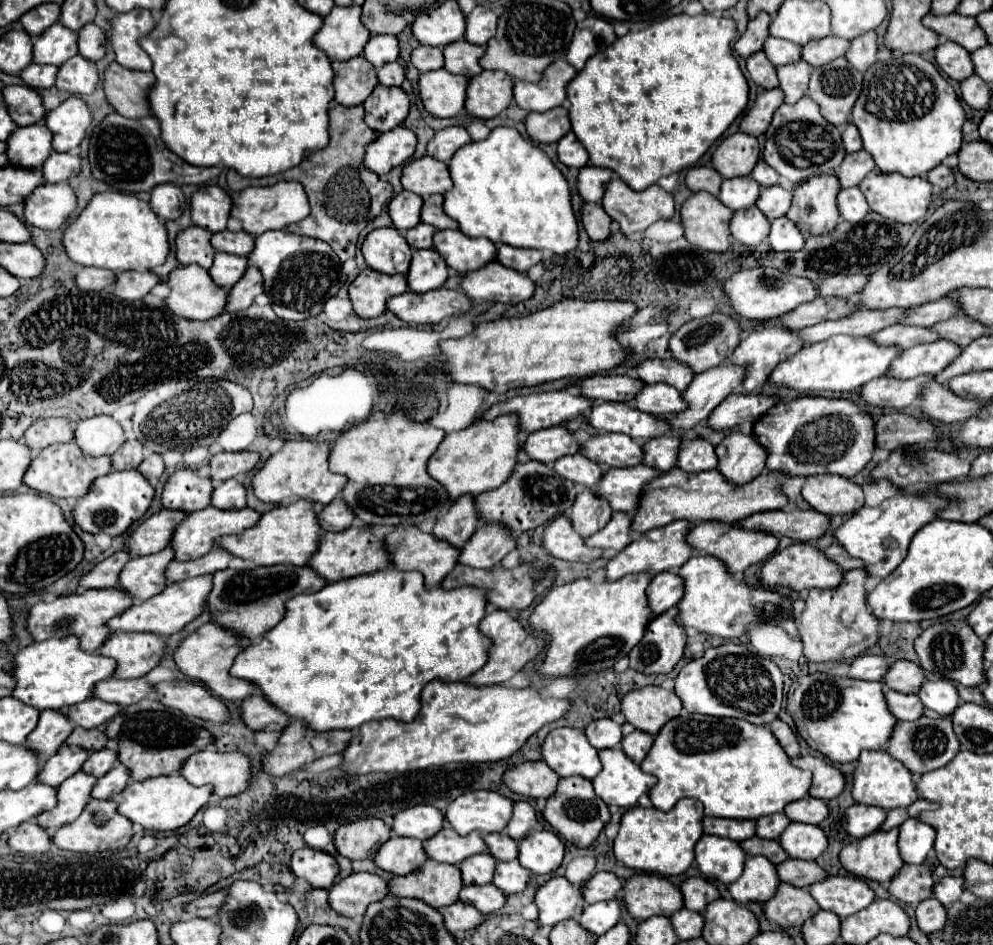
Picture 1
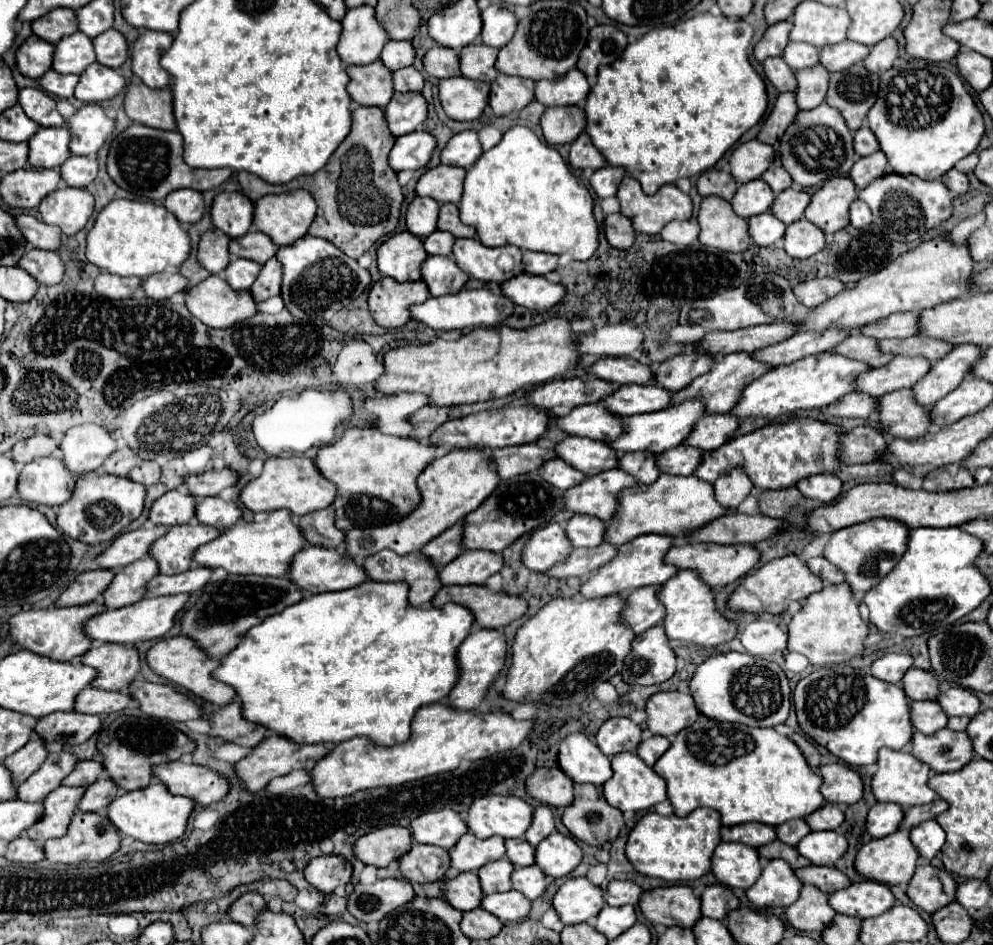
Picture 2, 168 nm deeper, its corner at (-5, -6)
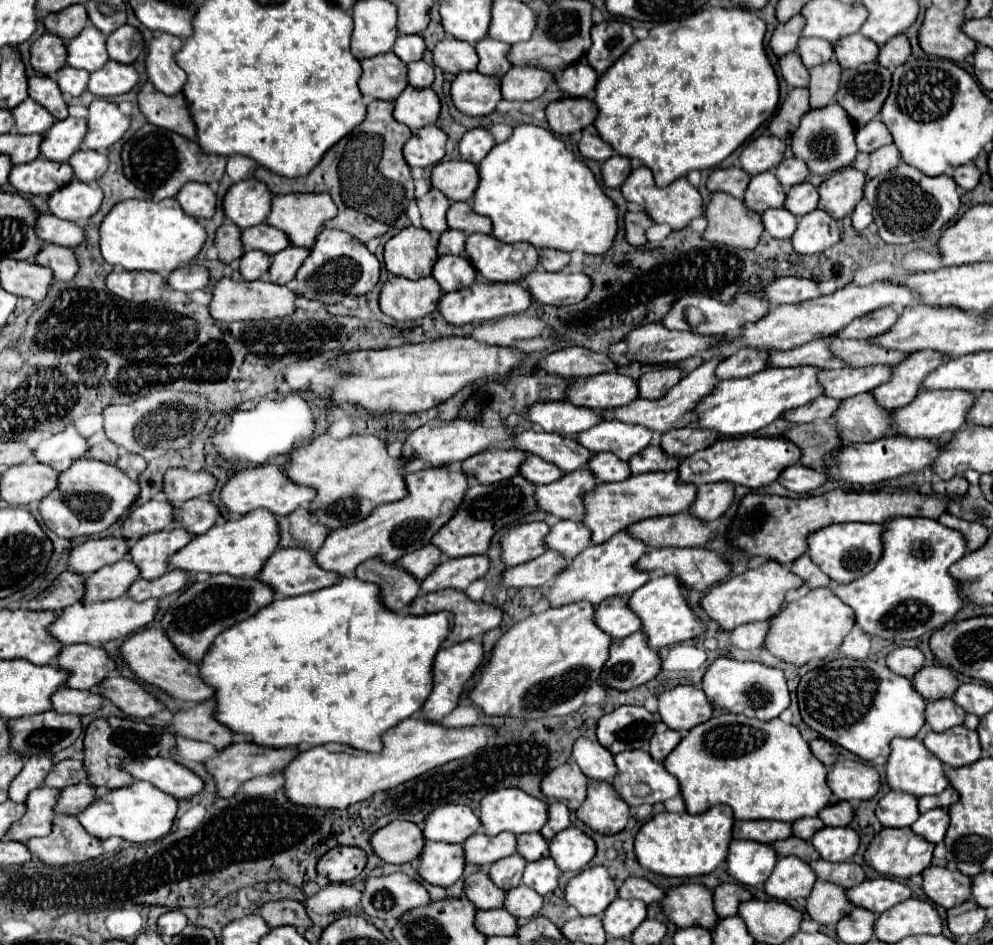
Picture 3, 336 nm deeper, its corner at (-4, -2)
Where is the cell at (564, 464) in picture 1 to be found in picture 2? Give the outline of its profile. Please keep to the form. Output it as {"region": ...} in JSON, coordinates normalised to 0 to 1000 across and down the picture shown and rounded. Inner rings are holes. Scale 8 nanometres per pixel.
{"region":[[[566,486],[550,488],[550,490],[546,492],[544,501],[546,501],[546,505],[548,505],[552,511],[556,511],[558,515],[562,515],[562,517],[566,517],[566,520],[570,520],[570,517],[574,517],[574,515],[580,515],[580,513],[584,513],[584,511],[590,507],[590,503],[588,503],[586,498],[578,496],[576,492],[572,492],[572,490],[566,488]]]}

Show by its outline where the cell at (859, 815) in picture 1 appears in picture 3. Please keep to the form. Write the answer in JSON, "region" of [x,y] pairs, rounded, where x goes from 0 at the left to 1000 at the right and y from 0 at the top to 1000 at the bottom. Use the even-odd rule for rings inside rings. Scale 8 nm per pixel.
{"region":[[[895,837],[885,846],[881,860],[889,875],[915,875],[925,865],[923,843],[907,837]]]}

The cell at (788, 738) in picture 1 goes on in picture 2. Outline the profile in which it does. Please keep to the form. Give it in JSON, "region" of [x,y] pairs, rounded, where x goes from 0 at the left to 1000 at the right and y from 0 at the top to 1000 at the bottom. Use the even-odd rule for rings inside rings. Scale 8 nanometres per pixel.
{"region":[[[798,776],[798,778],[794,778],[794,780],[806,790],[808,799],[812,801],[812,807],[814,807],[818,814],[822,814],[822,812],[826,810],[826,797],[824,797],[824,793],[820,790],[820,786],[818,786],[816,782],[812,782],[810,778],[806,778],[806,776]]]}

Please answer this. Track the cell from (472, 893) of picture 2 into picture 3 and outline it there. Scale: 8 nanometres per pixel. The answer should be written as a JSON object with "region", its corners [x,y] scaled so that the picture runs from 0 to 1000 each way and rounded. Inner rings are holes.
{"region":[[[482,922],[468,930],[468,947],[481,962],[491,963],[506,961],[511,943],[503,941],[490,924]]]}

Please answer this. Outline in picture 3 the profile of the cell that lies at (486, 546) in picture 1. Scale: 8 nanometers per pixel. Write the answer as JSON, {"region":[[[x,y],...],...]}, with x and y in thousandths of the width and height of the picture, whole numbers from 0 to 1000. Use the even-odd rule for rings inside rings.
{"region":[[[474,587],[474,589],[462,589],[462,592],[448,592],[444,598],[438,600],[438,604],[424,615],[424,628],[436,628],[444,623],[458,623],[458,625],[468,625],[478,613],[484,613],[492,602],[492,592],[490,587]]]}

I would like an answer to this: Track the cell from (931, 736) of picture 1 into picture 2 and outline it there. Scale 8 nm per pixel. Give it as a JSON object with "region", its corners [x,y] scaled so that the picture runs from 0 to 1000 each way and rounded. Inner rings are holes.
{"region":[[[947,771],[939,778],[920,776],[918,793],[924,805],[933,807],[941,818],[965,816],[979,803],[979,786],[971,774]]]}

